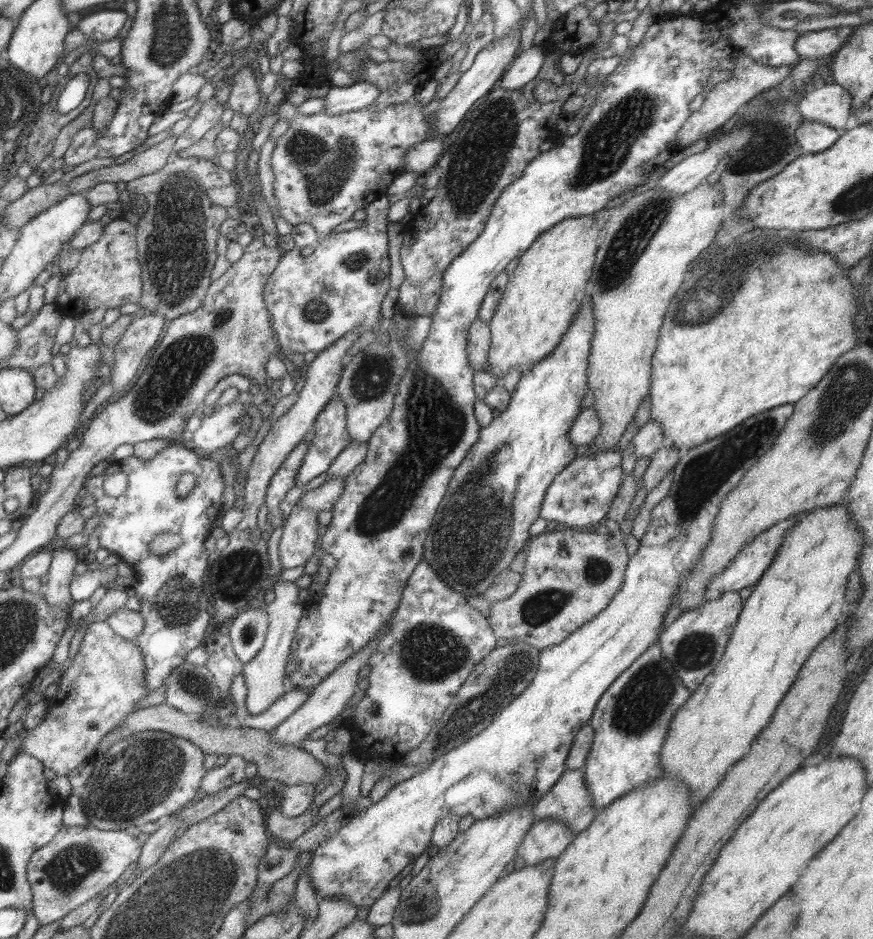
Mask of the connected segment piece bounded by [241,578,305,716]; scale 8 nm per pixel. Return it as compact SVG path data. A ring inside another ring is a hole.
M276 578L271 582L271 588L274 591L274 599L265 605L269 625L263 647L254 658L243 663L241 670L245 687L247 687L245 706L247 713L251 716L262 714L278 697L284 694L284 680L286 679L286 665L289 662L290 647L295 628L304 612L305 604L297 598L299 588L295 582L282 581Z

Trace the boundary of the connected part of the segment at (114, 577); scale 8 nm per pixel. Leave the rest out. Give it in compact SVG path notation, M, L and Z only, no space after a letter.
M93 565L81 575L74 576L69 583L70 597L73 602L87 600L97 586L111 586L123 584L117 572L117 566L109 566L106 569L98 569Z

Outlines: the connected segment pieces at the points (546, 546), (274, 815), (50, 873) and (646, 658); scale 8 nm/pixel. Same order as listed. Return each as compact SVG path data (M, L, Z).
M624 518L619 522L619 531L608 531L605 535L595 528L587 530L563 526L531 536L525 544L525 564L515 592L510 594L509 598L489 604L487 620L495 639L524 643L537 651L543 651L549 646L559 644L571 632L590 622L609 604L609 600L623 582L628 561L624 538L626 534L630 534L632 524L633 519Z
M311 806L303 814L294 817L283 816L275 808L265 817L266 832L273 841L286 845L299 838L313 824L320 806Z
M86 824L62 826L47 844L31 853L25 866L32 894L32 914L38 923L60 921L116 882L125 867L136 861L141 847L129 830L99 830Z
M652 644L603 691L588 722L593 728L593 742L583 768L595 815L635 786L663 776L659 764L661 745L675 711L690 694L661 655L659 646Z

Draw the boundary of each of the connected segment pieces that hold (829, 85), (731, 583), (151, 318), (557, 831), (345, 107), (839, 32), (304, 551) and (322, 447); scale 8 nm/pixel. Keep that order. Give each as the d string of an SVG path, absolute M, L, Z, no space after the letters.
M829 80L807 90L796 106L803 118L839 130L851 114L851 94Z
M798 514L791 515L785 520L776 522L771 528L763 530L761 534L757 534L751 542L747 542L747 544L735 554L735 558L731 558L731 562L727 562L727 566L707 582L707 586L705 586L703 590L703 600L715 600L721 597L723 593L739 591L741 588L747 588L747 586L755 584L759 578L761 578L763 571L771 564L771 560L775 558L775 554L777 554L777 550L779 550L779 542L783 540L783 534L787 534L787 530L791 530L793 518L797 520L797 515Z
M151 312L131 320L119 341L110 349L113 351L110 371L113 393L121 392L131 378L137 376L141 360L148 356L150 348L156 346L166 327L165 318Z
M551 818L537 820L519 842L515 859L523 860L525 865L534 865L547 858L556 859L572 838L563 822Z
M356 80L350 86L329 85L329 91L324 96L322 112L335 115L359 110L369 106L377 95L379 88L371 82Z
M838 26L815 32L801 33L793 42L795 52L801 59L825 61L830 60L835 50L847 40L851 27Z
M296 503L290 510L289 515L284 518L280 539L278 542L278 559L283 569L303 566L309 557L314 554L317 547L321 526L317 522L317 513L309 508L299 508Z
M334 396L319 411L313 424L315 434L308 445L301 466L295 475L295 485L306 482L327 471L333 459L349 443L345 427L345 406Z

